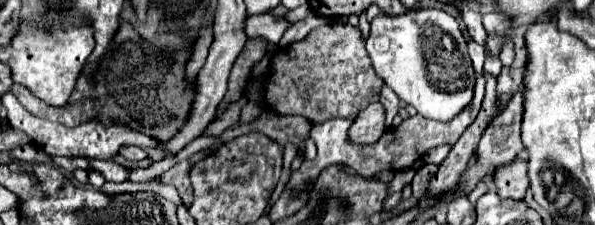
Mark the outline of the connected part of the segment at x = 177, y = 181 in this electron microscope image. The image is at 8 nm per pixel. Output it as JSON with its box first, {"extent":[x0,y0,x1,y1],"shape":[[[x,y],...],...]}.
{"extent":[157,160,193,206],"shape":[[[183,160],[179,164],[175,164],[171,170],[167,170],[165,174],[157,176],[157,182],[161,184],[171,184],[179,190],[179,196],[183,198],[183,204],[189,206],[193,202],[193,190],[191,190],[191,182],[189,182],[189,160]]]}

